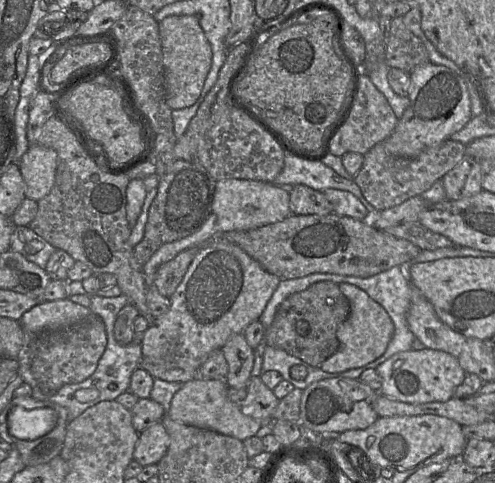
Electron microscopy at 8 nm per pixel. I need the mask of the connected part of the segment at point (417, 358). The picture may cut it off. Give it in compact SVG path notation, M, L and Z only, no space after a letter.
M424 348L399 352L376 368L382 378L380 393L392 400L423 404L430 402L446 402L453 397L455 389L464 381L466 372L458 360L449 353Z

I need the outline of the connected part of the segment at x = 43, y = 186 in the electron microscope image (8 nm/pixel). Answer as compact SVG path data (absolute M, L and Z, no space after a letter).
M32 144L19 161L19 167L26 184L26 197L39 201L54 186L57 153L40 144Z

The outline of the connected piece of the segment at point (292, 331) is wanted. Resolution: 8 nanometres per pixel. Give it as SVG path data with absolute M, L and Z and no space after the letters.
M331 281L316 282L281 302L271 325L266 329L266 344L321 368L322 363L338 350L337 329L349 314L350 303L338 284Z

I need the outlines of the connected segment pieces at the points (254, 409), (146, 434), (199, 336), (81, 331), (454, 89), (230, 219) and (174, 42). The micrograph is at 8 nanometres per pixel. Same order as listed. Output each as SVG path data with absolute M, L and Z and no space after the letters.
M251 376L241 411L254 419L269 420L278 404L279 399L275 396L273 390L264 384L261 377Z
M156 422L139 434L133 459L142 467L158 464L168 451L170 436L162 422Z
M213 237L200 246L170 297L168 311L144 332L143 357L168 368L198 370L211 352L260 318L280 280L239 246Z
M93 316L69 328L42 333L24 331L24 342L17 360L19 366L30 369L40 390L50 396L67 384L86 380L96 370L98 362L107 346L105 323Z
M431 62L410 72L410 104L398 119L392 134L384 141L387 152L398 157L416 157L461 130L472 118L468 88L459 73Z
M223 179L216 181L211 211L217 217L217 234L247 231L284 220L290 214L289 189L258 180Z
M168 16L159 22L166 102L172 110L191 107L201 95L212 65L212 49L195 16Z

